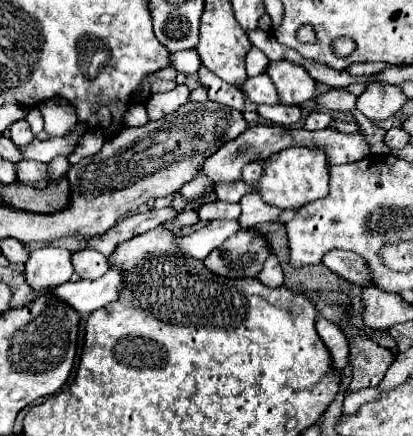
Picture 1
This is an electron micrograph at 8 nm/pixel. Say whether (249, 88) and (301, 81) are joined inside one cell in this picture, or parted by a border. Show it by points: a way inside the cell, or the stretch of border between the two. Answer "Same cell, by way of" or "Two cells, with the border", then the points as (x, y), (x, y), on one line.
Two cells, with the border (266, 73), (277, 87), (282, 105)

